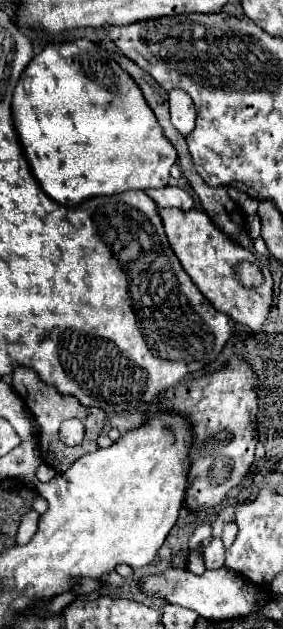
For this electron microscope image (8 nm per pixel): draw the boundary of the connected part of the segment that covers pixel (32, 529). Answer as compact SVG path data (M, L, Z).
M30 511L22 517L22 523L20 523L20 529L18 529L18 535L16 535L16 545L26 545L30 541L30 537L34 537L34 533L38 531L38 519L40 515L36 511Z

